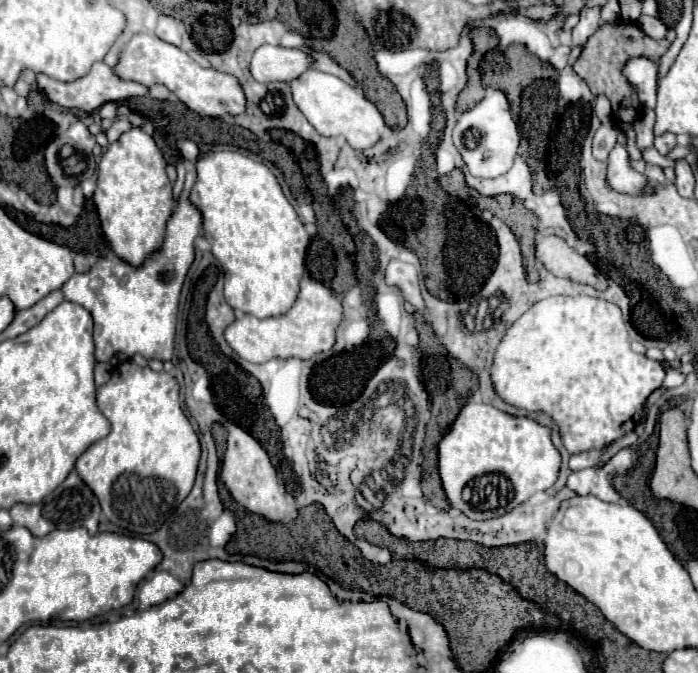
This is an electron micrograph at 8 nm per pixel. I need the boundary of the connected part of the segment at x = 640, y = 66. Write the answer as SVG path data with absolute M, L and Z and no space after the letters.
M634 57L622 65L622 73L632 87L636 87L638 97L646 109L654 107L656 101L656 79L660 63L652 57Z

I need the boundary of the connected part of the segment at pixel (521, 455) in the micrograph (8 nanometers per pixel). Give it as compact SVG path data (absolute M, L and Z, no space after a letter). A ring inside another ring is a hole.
M468 399L438 443L438 473L444 493L452 507L474 521L500 517L534 493L546 491L554 485L558 469L560 453L550 441L548 427L528 417L508 415L486 403L468 403ZM494 473L502 475L502 481L510 481L514 491L500 491L500 477L484 477Z

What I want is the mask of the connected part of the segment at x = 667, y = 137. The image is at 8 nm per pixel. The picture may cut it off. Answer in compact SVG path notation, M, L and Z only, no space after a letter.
M664 133L664 135L656 137L656 139L654 139L654 147L656 147L662 155L668 155L668 153L676 147L676 135Z

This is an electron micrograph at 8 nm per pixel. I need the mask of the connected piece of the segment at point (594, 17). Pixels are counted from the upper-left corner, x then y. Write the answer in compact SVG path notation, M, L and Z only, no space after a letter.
M600 7L596 9L582 9L578 25L572 29L572 43L584 47L588 37L600 27Z

